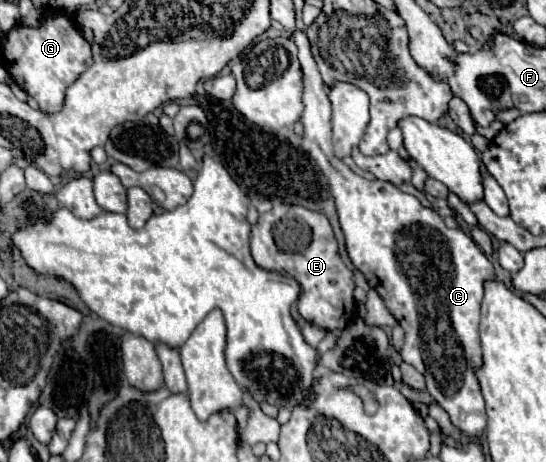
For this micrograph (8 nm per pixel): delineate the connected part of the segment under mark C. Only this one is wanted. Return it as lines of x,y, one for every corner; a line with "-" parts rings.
294,28
292,40
298,46
298,60
302,66
302,102
304,102
304,134
302,134
302,148
304,152
316,160
320,170
326,174
332,196
336,200
340,228
346,240
346,252
352,264
366,276
368,284
380,294
386,308
392,316
400,322
406,332
404,346
400,350
402,360
412,364
418,372
426,378
426,390
430,396
448,412
452,424
470,438
482,436
488,416
484,408
484,396
480,392
480,384
476,380
476,370
482,366
482,352
480,352
480,304
484,296
484,282
496,278
494,264
484,256
484,252
476,246
472,238
468,238
460,228
450,230
444,220
428,206
422,206
416,196
410,196
398,190
390,182
382,180
366,180
354,174
342,160
338,160
332,152
332,124
330,124
330,100
326,94
326,86
320,78
318,66
310,52
310,42
306,32

